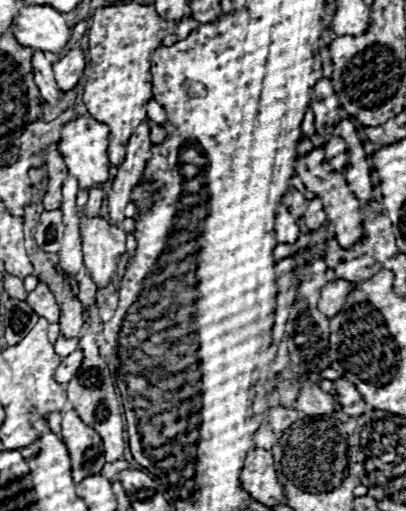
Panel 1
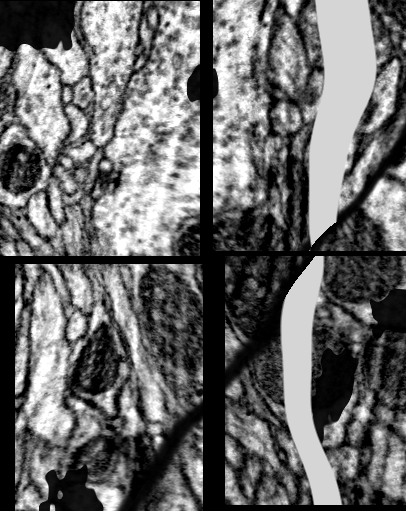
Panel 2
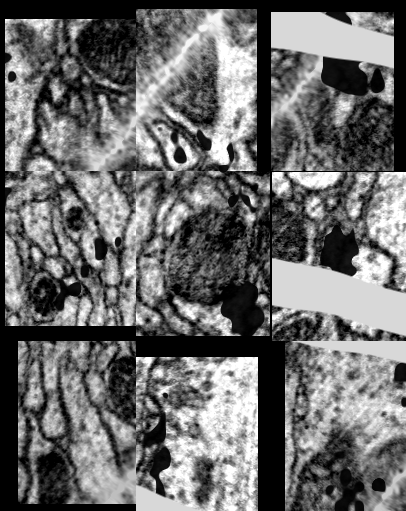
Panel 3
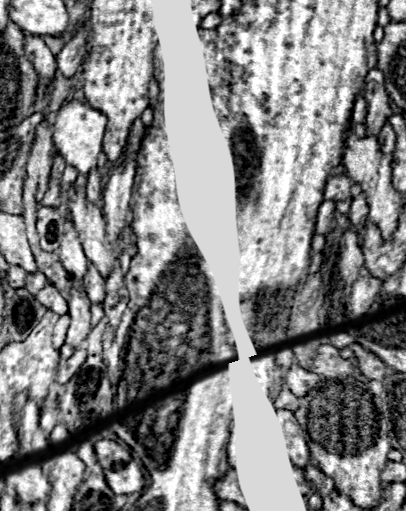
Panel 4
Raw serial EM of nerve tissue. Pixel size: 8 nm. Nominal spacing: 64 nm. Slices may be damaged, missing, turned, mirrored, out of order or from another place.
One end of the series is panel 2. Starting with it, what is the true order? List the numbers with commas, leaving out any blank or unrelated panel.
2, 3, 4, 1

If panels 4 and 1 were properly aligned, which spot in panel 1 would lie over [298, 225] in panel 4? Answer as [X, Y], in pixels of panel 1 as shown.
[251, 229]

